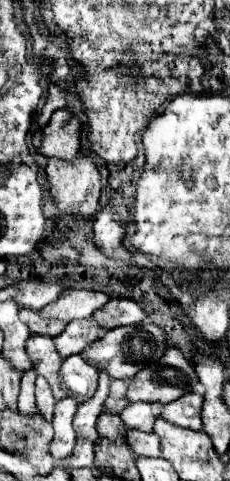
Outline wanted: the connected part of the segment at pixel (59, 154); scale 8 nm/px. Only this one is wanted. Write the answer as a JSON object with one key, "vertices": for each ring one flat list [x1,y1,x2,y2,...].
{"vertices":[[58,110,52,114,48,126,34,134,34,146,48,158,74,160,80,148,78,132,78,120,68,110]]}

